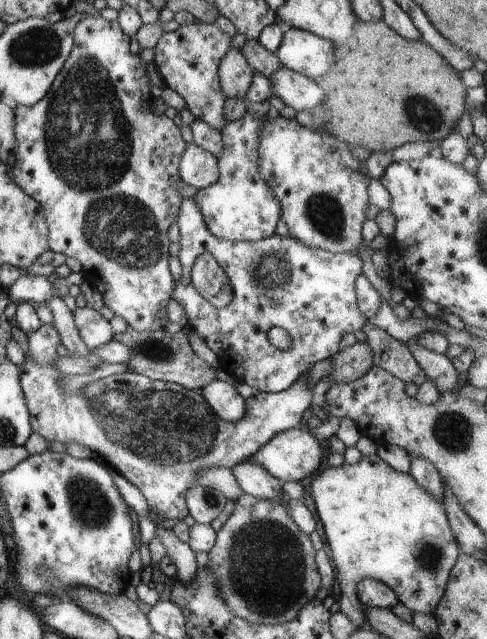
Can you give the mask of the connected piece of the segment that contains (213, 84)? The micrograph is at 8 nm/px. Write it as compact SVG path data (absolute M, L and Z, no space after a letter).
M193 22L162 34L154 46L154 63L164 78L165 87L178 92L195 120L222 131L226 126L226 99L219 82L219 62L232 49L231 38L214 22Z

